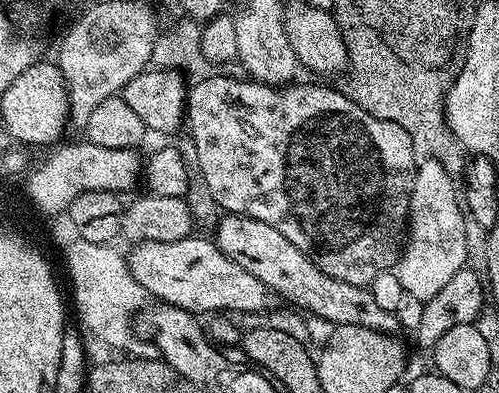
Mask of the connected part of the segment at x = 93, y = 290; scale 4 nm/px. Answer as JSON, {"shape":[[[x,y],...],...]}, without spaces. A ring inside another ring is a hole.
{"shape":[[[79,240],[65,251],[66,266],[70,269],[70,282],[74,285],[74,306],[78,309],[83,324],[104,345],[115,346],[116,349],[122,350],[118,352],[129,352],[134,356],[142,356],[147,353],[147,350],[145,344],[138,342],[137,336],[134,335],[134,317],[137,316],[138,309],[145,302],[148,302],[148,295],[145,288],[136,280],[136,276],[132,276],[127,255],[125,253],[121,254],[116,247],[117,245],[114,244]]]}

